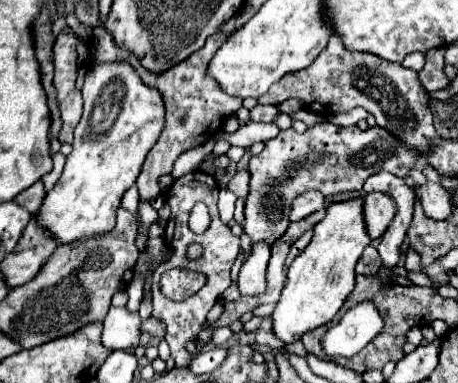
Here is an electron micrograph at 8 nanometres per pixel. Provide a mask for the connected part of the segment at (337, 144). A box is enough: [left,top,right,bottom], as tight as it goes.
[243,122,421,246]

